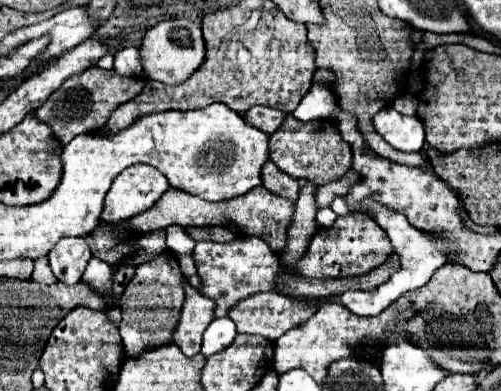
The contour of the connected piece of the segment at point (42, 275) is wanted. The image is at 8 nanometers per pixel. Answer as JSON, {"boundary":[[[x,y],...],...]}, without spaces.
{"boundary":[[[39,257],[39,259],[35,259],[33,263],[35,263],[33,275],[31,275],[33,281],[37,281],[37,283],[45,283],[45,285],[51,285],[51,283],[57,281],[57,277],[53,275],[53,271],[51,271],[51,267],[49,267],[47,257]]]}

